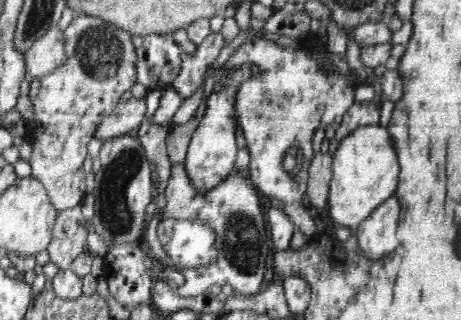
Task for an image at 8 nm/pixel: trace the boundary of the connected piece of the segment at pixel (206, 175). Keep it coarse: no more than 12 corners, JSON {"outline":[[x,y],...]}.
{"outline":[[240,66],[206,99],[183,163],[200,197],[236,167]]}

